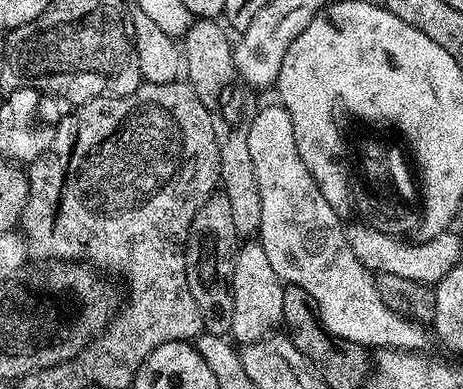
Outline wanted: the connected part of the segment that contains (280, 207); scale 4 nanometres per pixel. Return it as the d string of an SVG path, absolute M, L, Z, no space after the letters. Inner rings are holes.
M280 102L272 103L266 108L265 105L258 107L251 122L251 134L247 134L251 163L255 165L255 178L259 178L259 199L263 201L259 243L267 253L267 262L271 262L275 274L279 274L282 282L299 286L313 299L322 328L338 341L349 340L369 350L397 348L400 352L416 353L425 350L430 336L426 325L416 324L414 320L403 318L383 306L383 298L379 298L374 273L368 272L363 262L355 258L345 237L342 217L331 206L331 202L323 198L315 178L311 178L311 170L307 170L303 158L299 158L299 149L295 147L295 126L291 126L291 114L287 114Z

